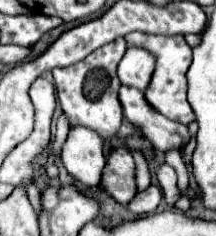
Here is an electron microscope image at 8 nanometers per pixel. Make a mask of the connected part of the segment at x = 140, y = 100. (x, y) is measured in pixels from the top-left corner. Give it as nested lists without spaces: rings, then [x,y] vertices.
[[[120,87],[120,103],[124,109],[124,117],[142,131],[142,135],[158,149],[166,151],[170,147],[182,147],[188,143],[190,133],[188,127],[176,121],[166,119],[150,103],[146,101],[144,93],[134,87]]]

